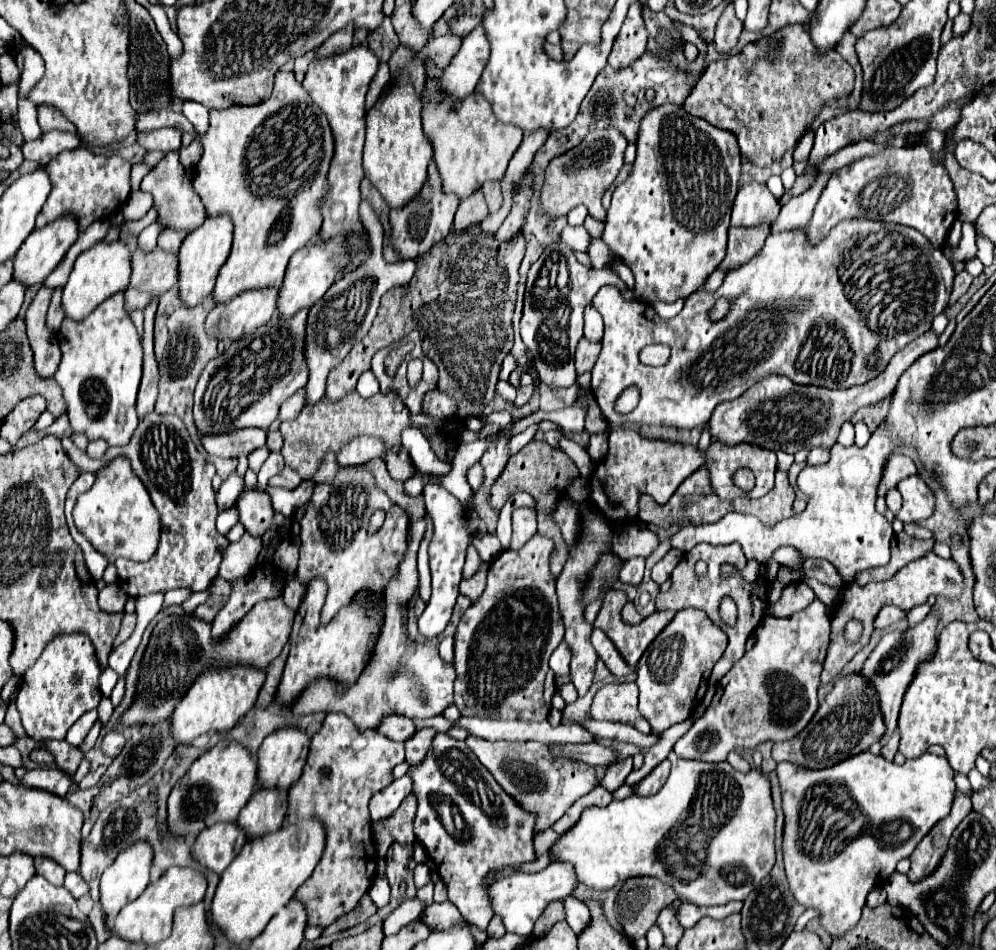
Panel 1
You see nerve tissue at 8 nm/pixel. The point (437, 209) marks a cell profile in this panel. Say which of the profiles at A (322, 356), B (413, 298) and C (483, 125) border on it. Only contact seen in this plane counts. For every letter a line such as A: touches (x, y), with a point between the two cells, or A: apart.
A: touches (408, 259)
B: touches (435, 244)
C: touches (440, 183)

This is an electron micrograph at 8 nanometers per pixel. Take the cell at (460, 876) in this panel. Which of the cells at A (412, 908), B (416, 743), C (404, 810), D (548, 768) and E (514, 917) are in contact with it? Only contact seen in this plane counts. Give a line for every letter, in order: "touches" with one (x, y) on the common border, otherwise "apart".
A: apart
B: touches (426, 753)
C: touches (415, 816)
D: touches (501, 785)
E: touches (488, 899)

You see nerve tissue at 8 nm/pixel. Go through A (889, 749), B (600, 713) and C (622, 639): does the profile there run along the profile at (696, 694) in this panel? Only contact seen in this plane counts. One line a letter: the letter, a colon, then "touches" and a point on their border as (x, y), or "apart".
A: apart
B: touches (639, 710)
C: touches (654, 637)

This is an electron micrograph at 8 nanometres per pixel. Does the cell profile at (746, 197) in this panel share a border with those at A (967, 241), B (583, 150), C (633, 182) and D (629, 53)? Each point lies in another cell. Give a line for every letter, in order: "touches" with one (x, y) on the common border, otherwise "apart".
A: apart
B: apart
C: touches (732, 206)
D: apart

